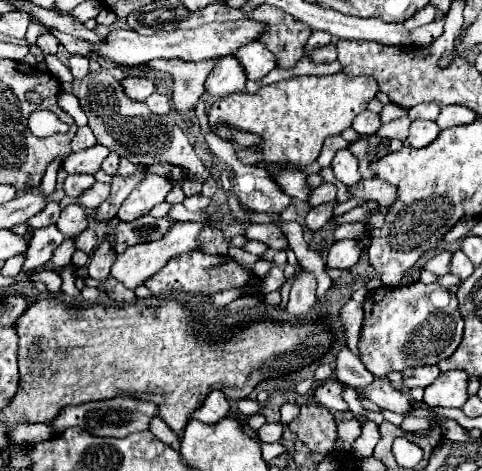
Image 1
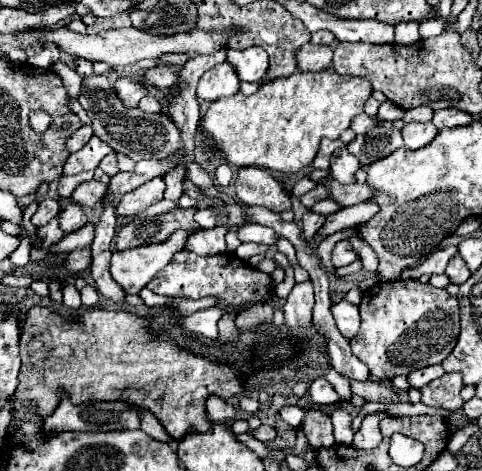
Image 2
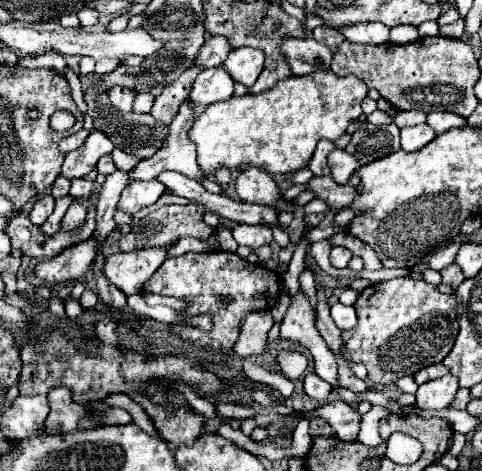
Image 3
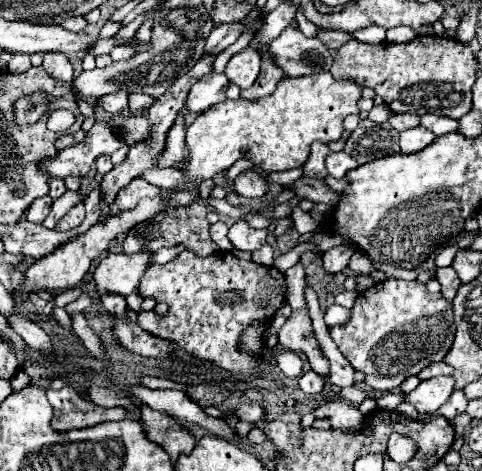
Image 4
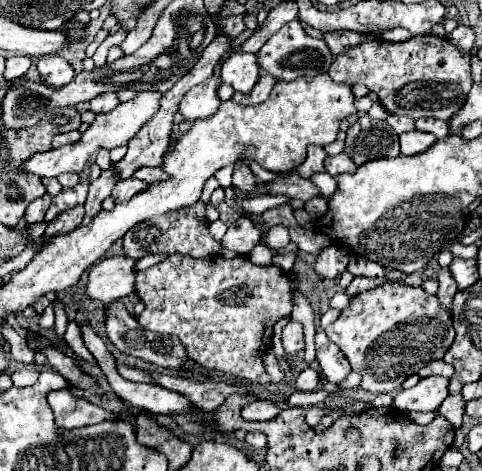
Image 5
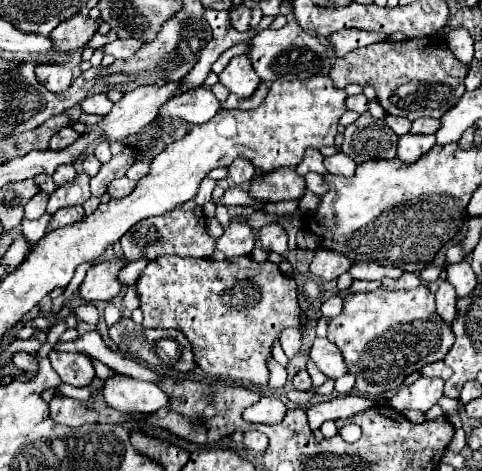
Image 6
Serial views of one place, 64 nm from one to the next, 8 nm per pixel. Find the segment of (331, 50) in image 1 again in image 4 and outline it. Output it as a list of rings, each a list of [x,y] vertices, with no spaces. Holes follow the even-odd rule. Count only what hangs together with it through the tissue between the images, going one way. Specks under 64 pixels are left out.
[[[286,28],[272,40],[270,52],[290,78],[318,74],[332,66],[332,54],[318,38],[306,38],[300,30],[292,28]]]

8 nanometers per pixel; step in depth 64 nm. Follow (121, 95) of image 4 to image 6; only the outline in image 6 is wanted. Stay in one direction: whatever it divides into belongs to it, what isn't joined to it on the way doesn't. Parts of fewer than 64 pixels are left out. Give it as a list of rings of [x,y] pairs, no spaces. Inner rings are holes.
[[[98,94],[98,96],[90,96],[88,100],[82,100],[80,102],[80,108],[82,112],[88,112],[88,114],[98,114],[98,116],[106,116],[110,110],[112,110],[112,102],[108,100],[106,94]]]

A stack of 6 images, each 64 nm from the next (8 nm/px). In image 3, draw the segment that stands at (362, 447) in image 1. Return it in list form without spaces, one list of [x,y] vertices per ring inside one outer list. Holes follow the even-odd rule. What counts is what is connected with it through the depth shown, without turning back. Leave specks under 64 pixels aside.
[[[378,405],[373,406],[369,412],[364,414],[362,416],[357,441],[370,447],[379,445],[382,442],[379,434],[379,422],[387,414],[389,414],[389,411]]]

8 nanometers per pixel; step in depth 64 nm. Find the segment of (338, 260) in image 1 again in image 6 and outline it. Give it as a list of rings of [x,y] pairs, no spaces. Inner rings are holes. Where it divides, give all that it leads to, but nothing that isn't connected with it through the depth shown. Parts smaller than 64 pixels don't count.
[[[318,250],[310,264],[310,274],[324,280],[336,280],[340,274],[348,272],[350,266],[352,262],[348,260],[348,256],[332,250]]]

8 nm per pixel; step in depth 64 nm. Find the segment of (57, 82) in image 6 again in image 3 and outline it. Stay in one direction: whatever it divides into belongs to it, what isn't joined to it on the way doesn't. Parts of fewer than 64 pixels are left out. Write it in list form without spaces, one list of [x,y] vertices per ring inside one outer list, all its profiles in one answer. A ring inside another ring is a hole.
[[[47,51],[43,54],[36,55],[35,57],[40,58],[43,65],[48,66],[48,68],[52,68],[54,72],[64,72],[64,68],[66,68],[66,62],[64,62],[64,56],[58,54],[56,52]]]

